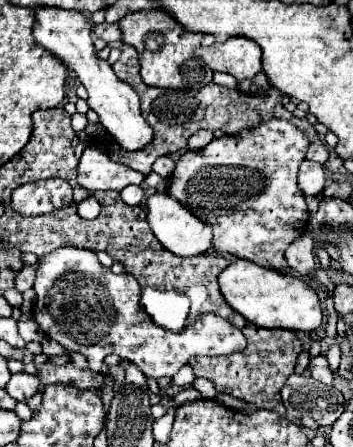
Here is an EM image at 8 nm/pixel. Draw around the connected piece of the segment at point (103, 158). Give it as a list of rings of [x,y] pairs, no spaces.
[[[88,145],[80,157],[78,185],[88,191],[122,191],[126,185],[140,185],[142,181],[142,173],[112,161],[96,145]]]

